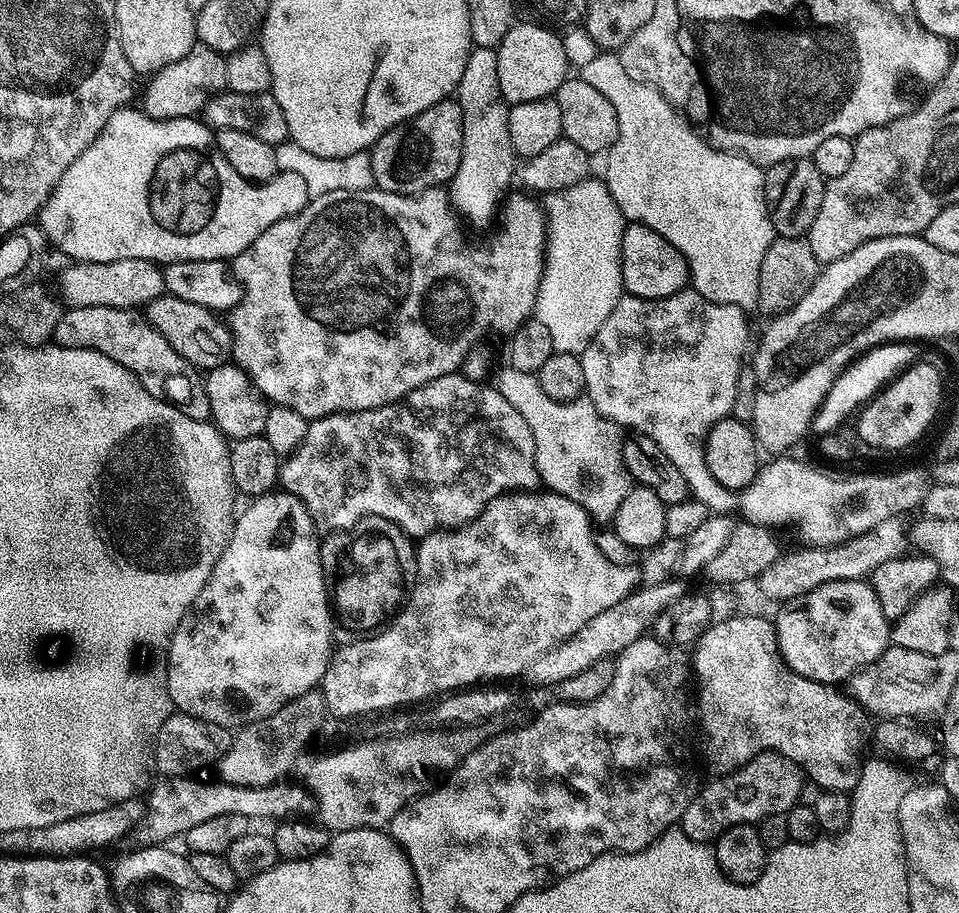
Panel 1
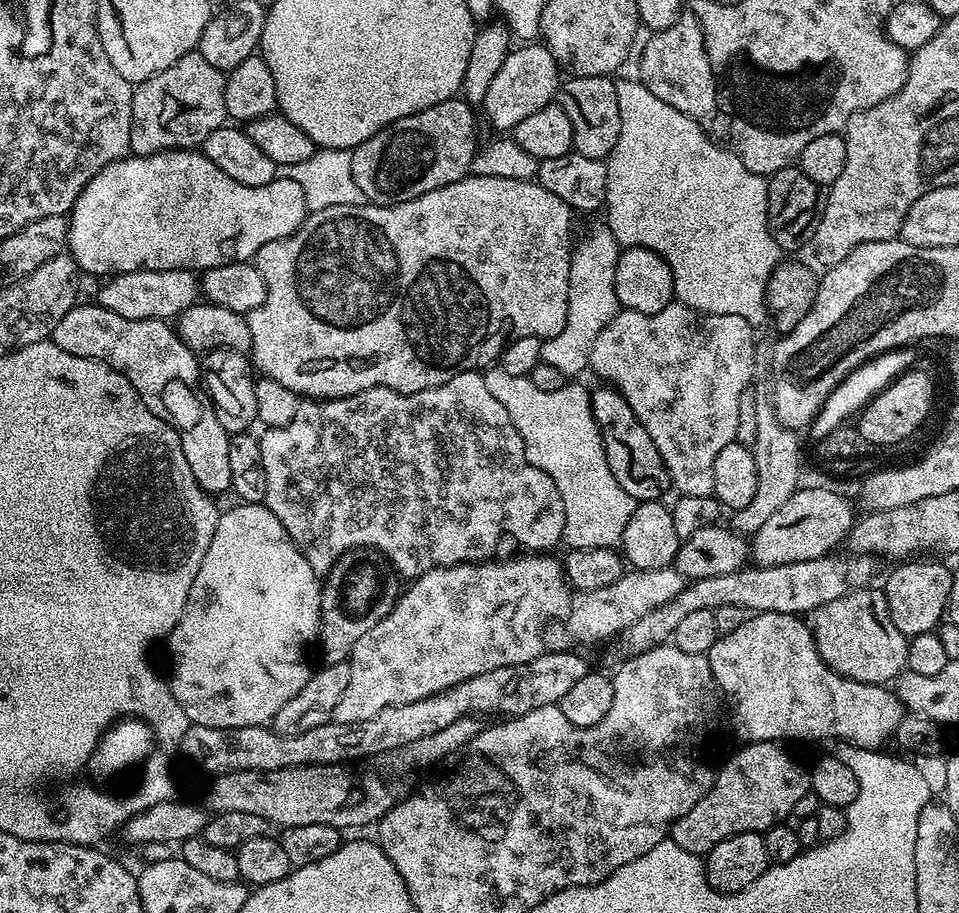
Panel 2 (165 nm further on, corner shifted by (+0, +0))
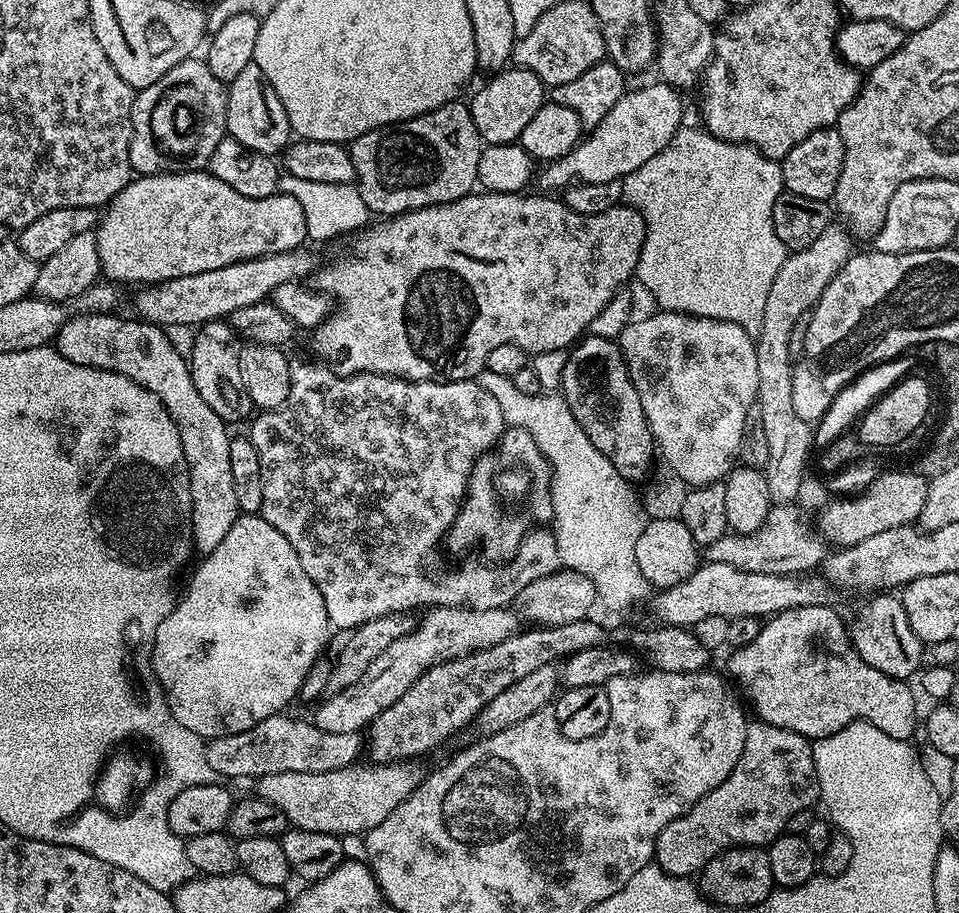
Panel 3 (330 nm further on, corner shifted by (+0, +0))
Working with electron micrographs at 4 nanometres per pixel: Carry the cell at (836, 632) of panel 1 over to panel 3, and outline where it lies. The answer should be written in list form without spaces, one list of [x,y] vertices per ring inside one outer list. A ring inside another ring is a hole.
[[[899,595],[873,596],[876,597],[869,602],[868,609],[856,621],[851,621],[852,646],[866,663],[874,666],[874,670],[882,670],[882,674],[892,676],[896,680],[907,681],[915,677],[921,667],[920,656],[924,653],[924,644],[918,638],[918,634],[910,630],[910,622],[906,618],[906,610],[902,606]]]

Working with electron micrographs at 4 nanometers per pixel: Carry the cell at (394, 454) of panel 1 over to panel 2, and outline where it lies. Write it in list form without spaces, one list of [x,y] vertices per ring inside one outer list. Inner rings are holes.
[[[479,371],[460,372],[446,382],[442,382],[442,386],[417,392],[371,388],[337,400],[304,398],[298,406],[298,414],[294,414],[294,418],[290,418],[286,426],[264,428],[261,433],[258,439],[262,450],[262,466],[266,470],[264,504],[275,514],[278,522],[282,522],[286,534],[290,534],[290,538],[296,543],[306,562],[310,562],[310,570],[314,570],[314,574],[318,577],[327,577],[334,562],[338,562],[340,556],[353,550],[375,550],[381,557],[388,556],[387,563],[401,577],[415,578],[435,568],[487,562],[497,555],[496,547],[499,546],[500,539],[513,540],[514,543],[524,547],[521,549],[532,554],[547,553],[556,543],[560,544],[564,539],[566,511],[563,510],[562,495],[558,494],[558,486],[554,486],[550,474],[538,470],[528,461],[522,434],[518,434],[514,422],[510,422],[510,414],[506,414],[506,406],[502,406],[502,402],[498,402],[498,398],[490,394]]]

